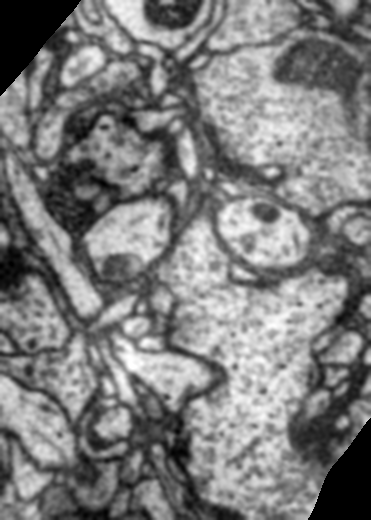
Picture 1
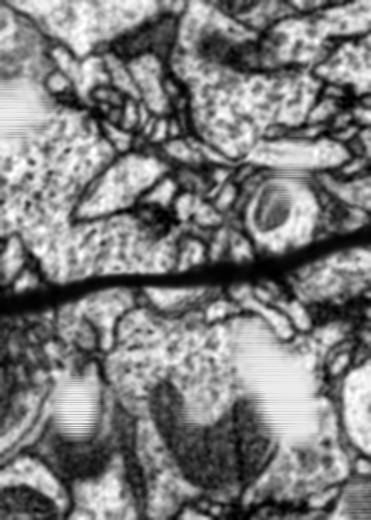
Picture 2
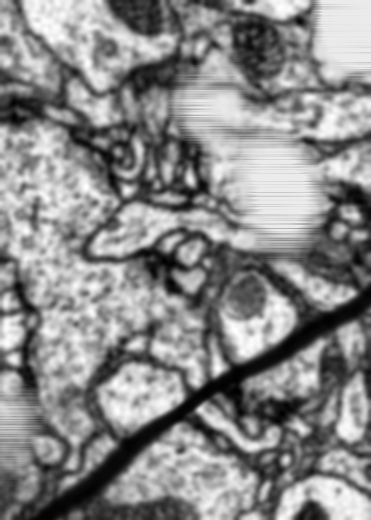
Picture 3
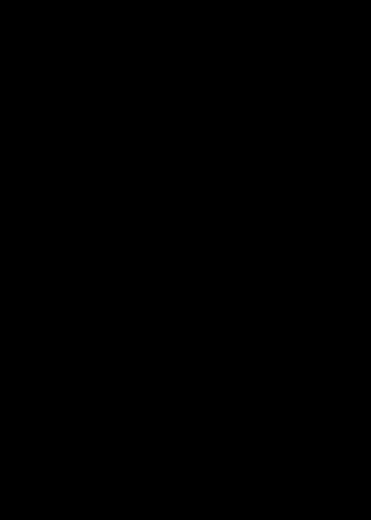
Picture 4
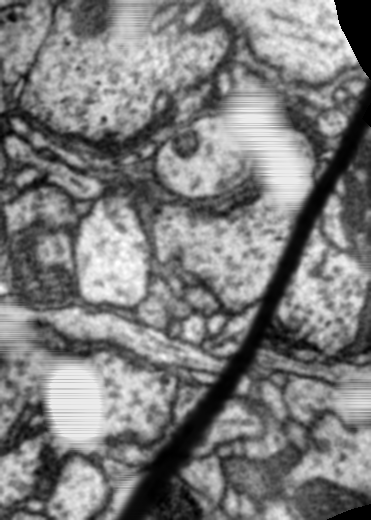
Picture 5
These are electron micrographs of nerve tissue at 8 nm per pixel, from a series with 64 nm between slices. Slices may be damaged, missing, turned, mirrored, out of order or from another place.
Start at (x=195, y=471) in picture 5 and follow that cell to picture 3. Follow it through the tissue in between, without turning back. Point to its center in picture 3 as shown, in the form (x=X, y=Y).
(x=216, y=68)

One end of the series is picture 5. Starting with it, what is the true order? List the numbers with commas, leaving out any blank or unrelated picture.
5, 1, 3, 2

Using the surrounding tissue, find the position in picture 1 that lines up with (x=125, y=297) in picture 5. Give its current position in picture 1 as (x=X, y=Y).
(x=109, y=264)

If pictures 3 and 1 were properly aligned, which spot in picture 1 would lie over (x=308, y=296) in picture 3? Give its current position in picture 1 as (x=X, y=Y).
(x=64, y=242)

